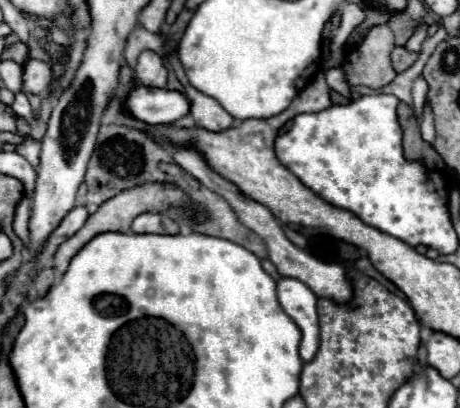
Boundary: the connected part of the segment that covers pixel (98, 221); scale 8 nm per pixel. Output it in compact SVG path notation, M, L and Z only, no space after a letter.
M145 184L145 186L137 186L137 188L131 188L131 190L123 190L119 192L117 196L113 196L111 200L107 200L105 204L99 206L99 210L89 216L89 220L85 222L85 226L75 232L71 238L67 238L67 242L63 242L59 246L59 250L55 252L55 258L53 258L53 268L57 270L57 274L63 274L71 262L71 258L97 234L103 234L103 232L129 232L131 230L131 222L135 216L143 214L143 212L165 212L169 206L183 206L185 202L189 202L189 198L175 186L171 184Z

